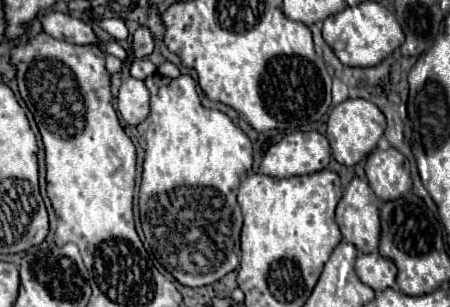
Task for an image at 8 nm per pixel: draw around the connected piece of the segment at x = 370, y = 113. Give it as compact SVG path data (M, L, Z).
M354 98L354 100L346 100L338 106L334 106L326 126L328 126L326 136L328 136L328 142L332 146L332 154L334 154L336 162L340 162L344 166L354 166L368 152L372 152L376 148L378 138L384 134L386 120L384 120L384 114L380 112L380 108L376 104L362 100L362 98Z

